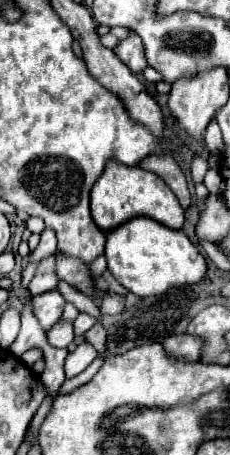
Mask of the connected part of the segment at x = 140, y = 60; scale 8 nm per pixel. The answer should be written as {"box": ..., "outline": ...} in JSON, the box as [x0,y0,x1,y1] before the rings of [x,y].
{"box":[114,34,148,72],"outline":[[[130,34],[126,40],[122,40],[116,48],[114,48],[116,56],[132,70],[132,72],[142,72],[148,64],[144,58],[144,44],[136,34]]]}

